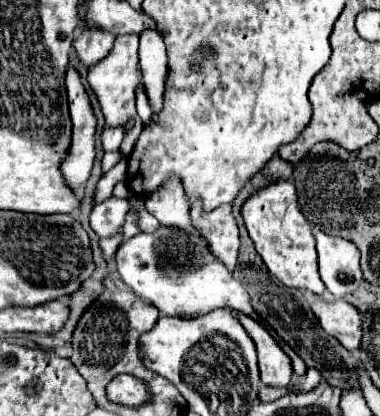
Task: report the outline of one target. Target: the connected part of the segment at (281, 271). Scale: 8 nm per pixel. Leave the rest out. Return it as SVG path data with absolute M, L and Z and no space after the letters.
M278 181L254 193L244 203L242 217L256 245L256 251L266 263L270 275L274 275L286 287L306 289L316 295L322 295L326 291L326 287L322 285L322 279L318 277L318 261L316 261L312 227L296 203L296 189L290 181Z

